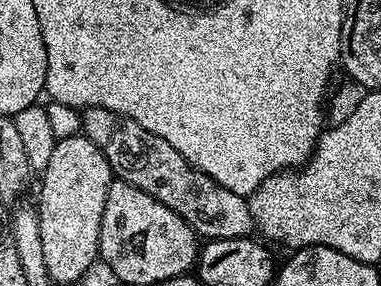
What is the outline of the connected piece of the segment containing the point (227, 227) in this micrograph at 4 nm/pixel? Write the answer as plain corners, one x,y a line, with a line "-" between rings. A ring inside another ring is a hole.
89,108
82,113
81,132
90,138
97,150
101,150
101,154
105,154
118,179
129,182
129,186
137,186
137,190
145,190
145,194
169,206
169,210
180,216
204,241
241,238
256,231
248,197
225,190
225,186
213,182
211,176
192,168
180,152
165,142
165,138
149,134
149,130
137,126
133,118
125,118
108,108

